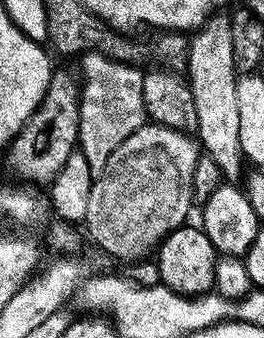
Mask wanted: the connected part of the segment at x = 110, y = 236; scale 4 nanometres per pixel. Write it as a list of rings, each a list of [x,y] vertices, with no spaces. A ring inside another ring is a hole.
[[[145,124],[113,156],[100,174],[94,175],[92,192],[89,195],[89,208],[86,209],[83,222],[91,238],[109,254],[126,260],[146,259],[167,237],[170,230],[175,230],[188,221],[187,213],[193,207],[193,168],[201,156],[196,139],[190,134],[183,134],[168,126]]]

